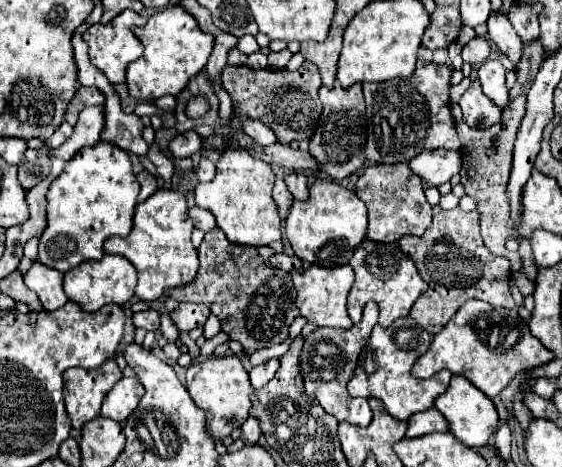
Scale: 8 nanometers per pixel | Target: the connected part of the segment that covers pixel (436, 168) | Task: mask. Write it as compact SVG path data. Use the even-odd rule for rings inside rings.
M427 150L419 156L415 156L409 162L409 166L425 182L429 182L433 186L441 186L441 184L449 182L451 176L459 174L459 170L463 166L463 158L461 156L431 156L431 150Z

